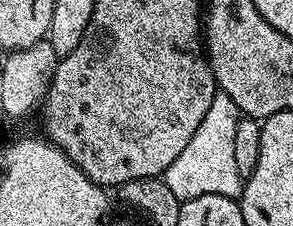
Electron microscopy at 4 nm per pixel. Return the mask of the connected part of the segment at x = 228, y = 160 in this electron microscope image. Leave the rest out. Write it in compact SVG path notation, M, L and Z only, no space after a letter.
M215 91L212 106L208 106L208 114L204 114L200 126L196 126L196 134L192 134L188 146L184 146L176 162L172 162L164 174L168 190L172 190L178 200L200 198L200 194L241 197L244 178L236 170L235 157L236 126L239 119L236 102L228 94Z

